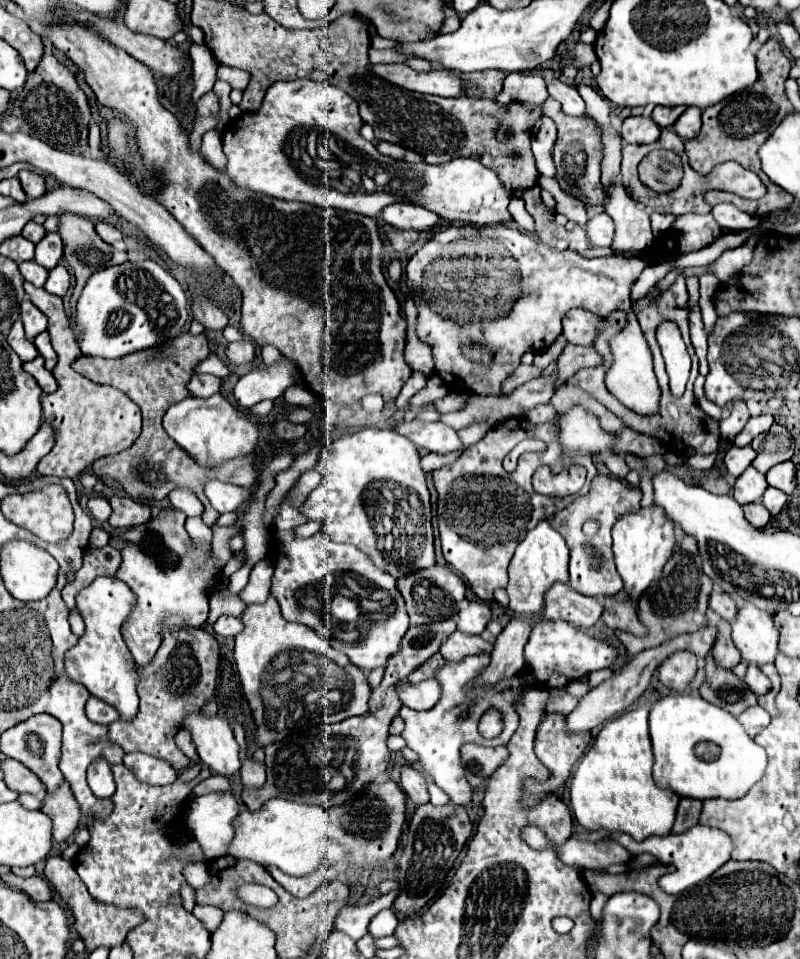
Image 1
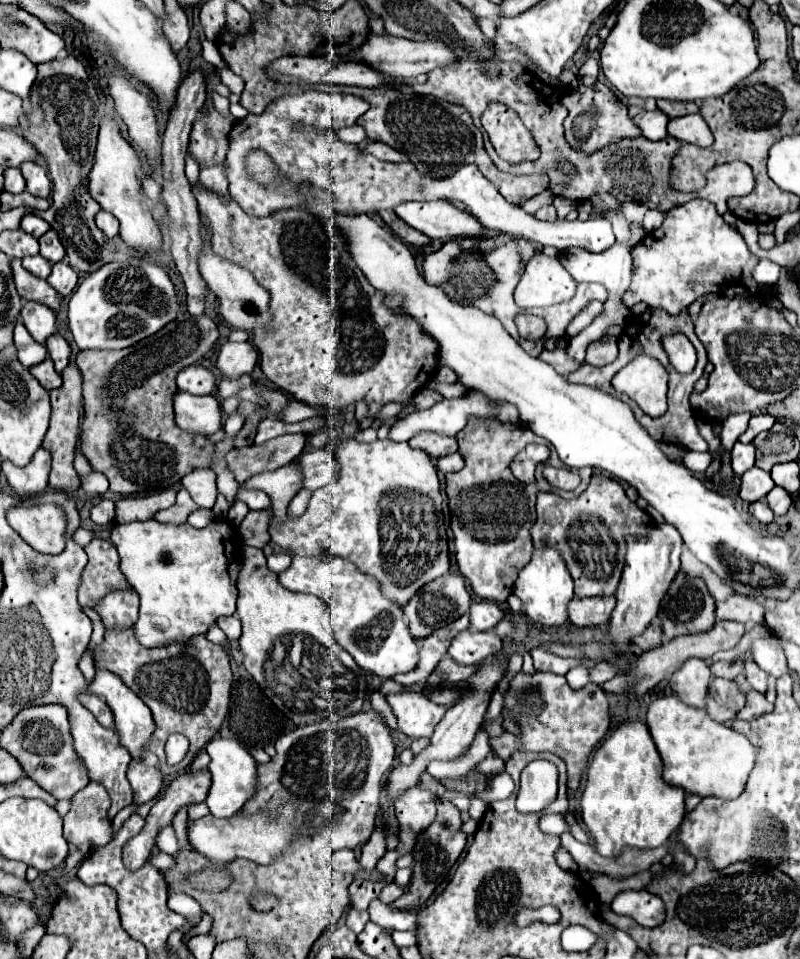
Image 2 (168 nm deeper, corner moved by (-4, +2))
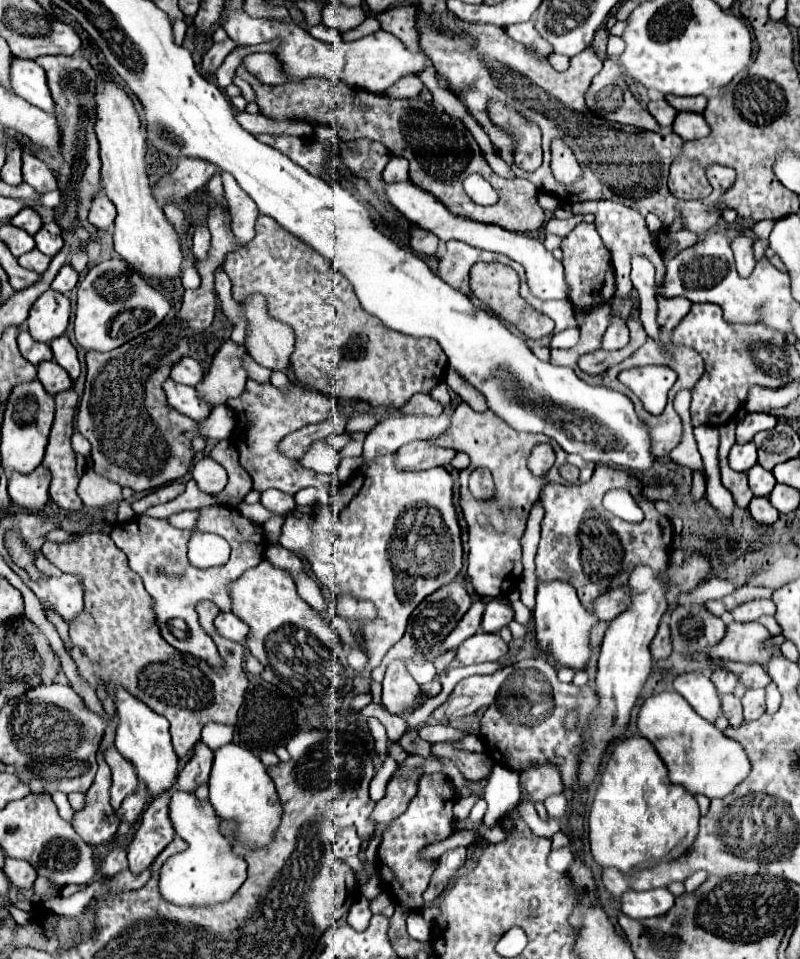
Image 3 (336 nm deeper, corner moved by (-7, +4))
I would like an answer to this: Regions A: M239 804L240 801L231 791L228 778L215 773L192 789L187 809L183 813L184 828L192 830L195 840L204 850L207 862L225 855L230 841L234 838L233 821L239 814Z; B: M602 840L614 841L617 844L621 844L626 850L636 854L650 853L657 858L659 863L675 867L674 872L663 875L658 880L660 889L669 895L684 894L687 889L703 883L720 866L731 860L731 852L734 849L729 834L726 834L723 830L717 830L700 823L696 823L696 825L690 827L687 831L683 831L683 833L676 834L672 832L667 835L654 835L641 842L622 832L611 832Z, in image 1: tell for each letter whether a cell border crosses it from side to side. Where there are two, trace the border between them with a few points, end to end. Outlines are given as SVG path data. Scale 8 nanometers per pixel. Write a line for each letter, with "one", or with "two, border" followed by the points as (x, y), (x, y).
A: two, border (230, 791), (211, 791), (190, 799)
B: one

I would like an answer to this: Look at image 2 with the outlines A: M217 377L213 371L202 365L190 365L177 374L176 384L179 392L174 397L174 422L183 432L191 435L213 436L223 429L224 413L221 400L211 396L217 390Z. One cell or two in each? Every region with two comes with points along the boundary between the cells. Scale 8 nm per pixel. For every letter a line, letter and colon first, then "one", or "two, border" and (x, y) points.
A: two, border (179, 391), (195, 394), (210, 395)

